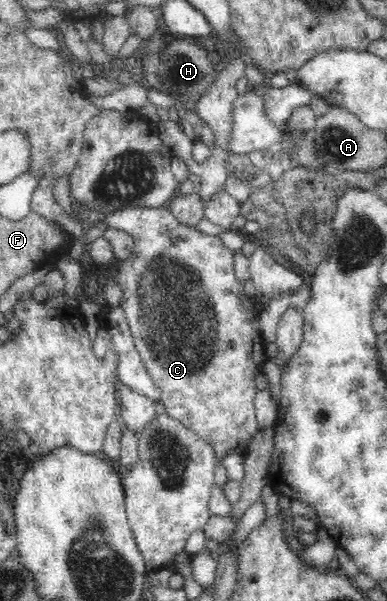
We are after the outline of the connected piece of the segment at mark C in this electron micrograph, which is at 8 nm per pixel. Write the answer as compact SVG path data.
M128 204L112 210L105 215L105 223L110 228L123 230L127 232L135 241L131 256L126 260L119 262L119 271L115 280L122 289L121 307L130 331L134 338L136 351L142 358L142 363L147 369L150 379L156 383L156 386L161 391L160 402L166 409L166 414L170 417L179 420L179 423L190 430L193 430L210 448L214 449L214 454L217 460L222 460L230 454L245 454L248 450L253 438L260 432L260 425L256 420L255 399L259 392L256 387L255 378L263 372L263 366L268 360L265 354L264 341L260 334L259 315L260 311L255 307L254 297L247 296L244 293L244 282L238 281L234 275L234 252L228 249L222 243L219 236L206 235L195 226L184 226L180 224L176 217L169 211L168 207L150 207L141 206L138 204Z

